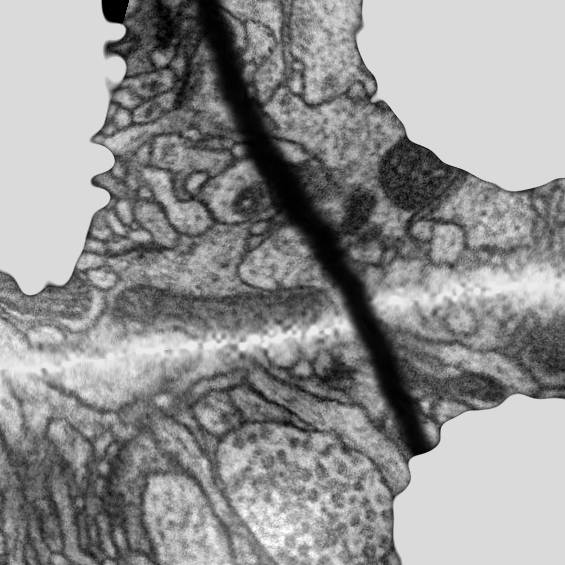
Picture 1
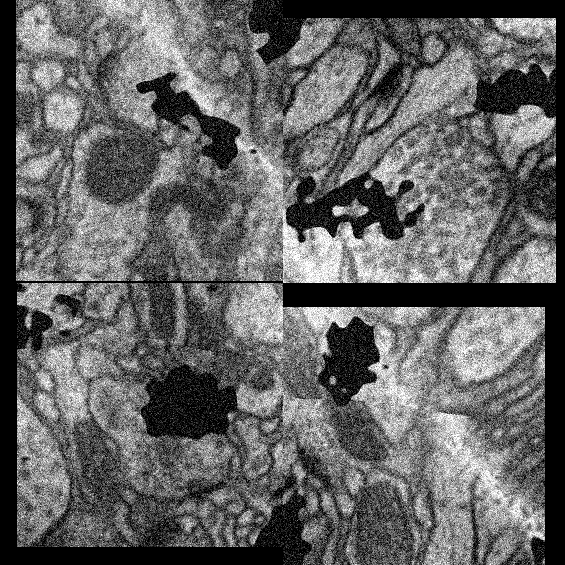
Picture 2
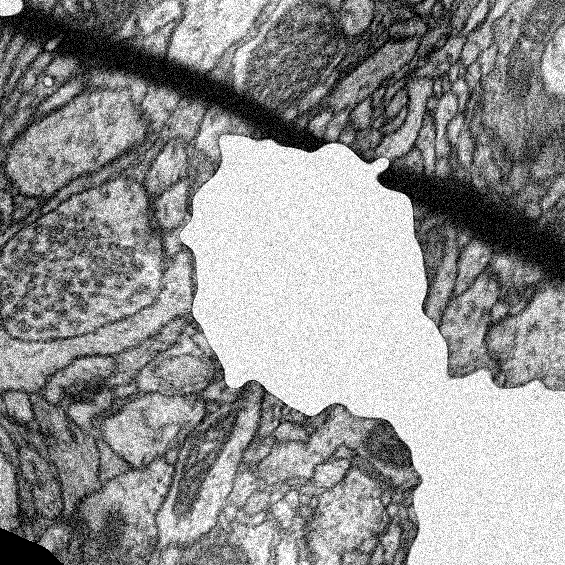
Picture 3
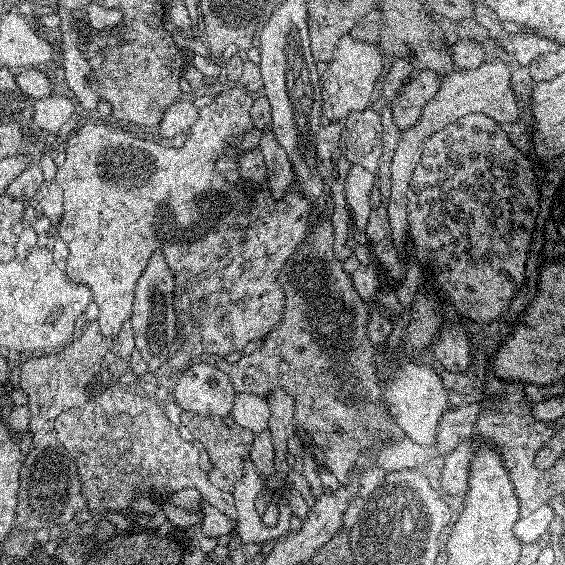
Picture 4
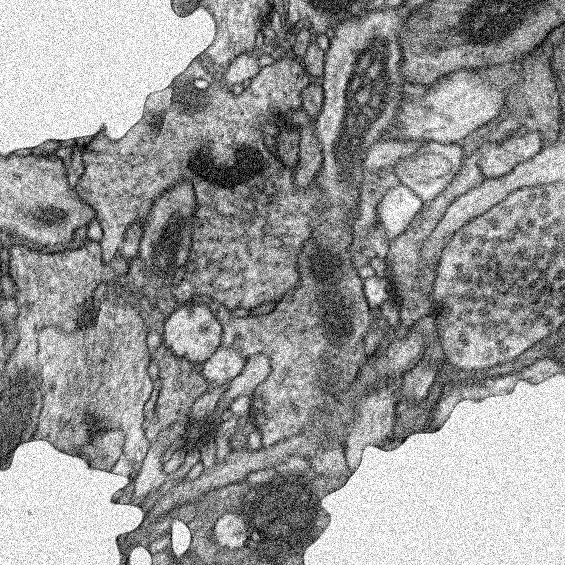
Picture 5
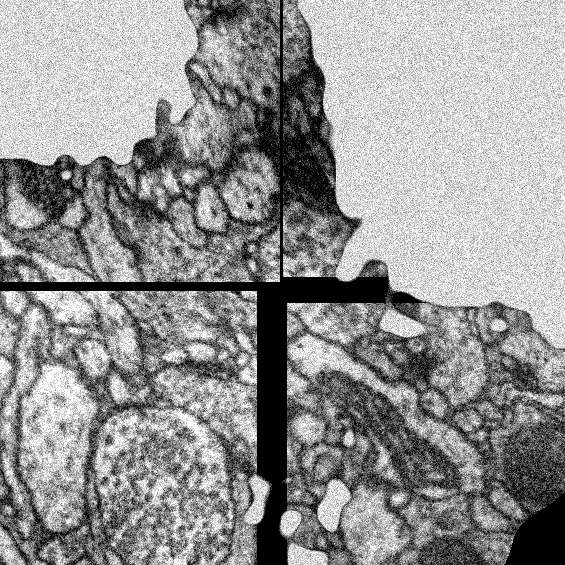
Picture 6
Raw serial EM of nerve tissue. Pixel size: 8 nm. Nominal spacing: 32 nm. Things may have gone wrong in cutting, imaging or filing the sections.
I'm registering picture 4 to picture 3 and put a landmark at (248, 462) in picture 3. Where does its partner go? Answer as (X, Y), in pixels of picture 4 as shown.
(260, 97)

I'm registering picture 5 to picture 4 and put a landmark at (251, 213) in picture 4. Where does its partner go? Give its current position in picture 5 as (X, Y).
(276, 182)

